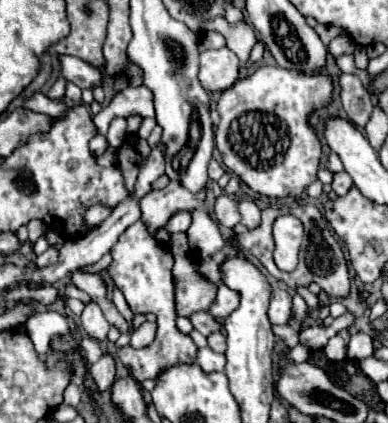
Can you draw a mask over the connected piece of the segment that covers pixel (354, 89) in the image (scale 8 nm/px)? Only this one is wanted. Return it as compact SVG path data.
M340 74L338 84L340 84L340 100L342 100L342 106L348 114L348 118L356 126L364 126L370 118L372 102L370 102L370 96L368 96L366 88L362 86L360 78L354 74Z

